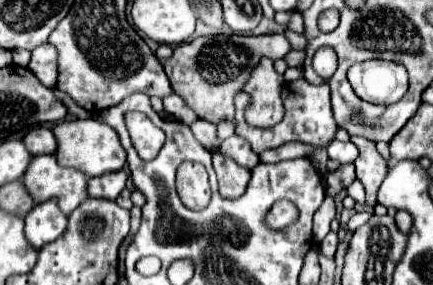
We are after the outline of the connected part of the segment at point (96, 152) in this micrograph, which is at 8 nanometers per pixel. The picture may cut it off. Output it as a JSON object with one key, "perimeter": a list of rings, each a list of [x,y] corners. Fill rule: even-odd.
{"perimeter":[[[97,119],[61,121],[53,127],[53,135],[57,137],[57,143],[59,143],[55,157],[57,157],[57,163],[61,163],[61,167],[73,167],[85,173],[87,177],[97,177],[103,173],[123,169],[125,165],[125,149],[119,143],[119,135],[107,123],[101,123]]]}

